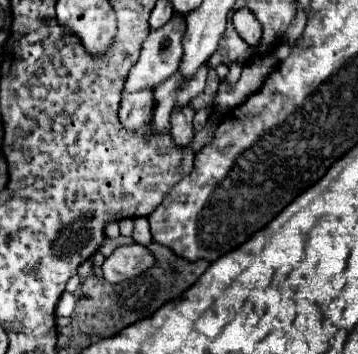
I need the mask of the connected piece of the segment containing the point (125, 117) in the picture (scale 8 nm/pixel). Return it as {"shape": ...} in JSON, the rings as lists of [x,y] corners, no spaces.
{"shape":[[[152,90],[124,96],[120,102],[118,118],[126,130],[142,128],[152,116]]]}

